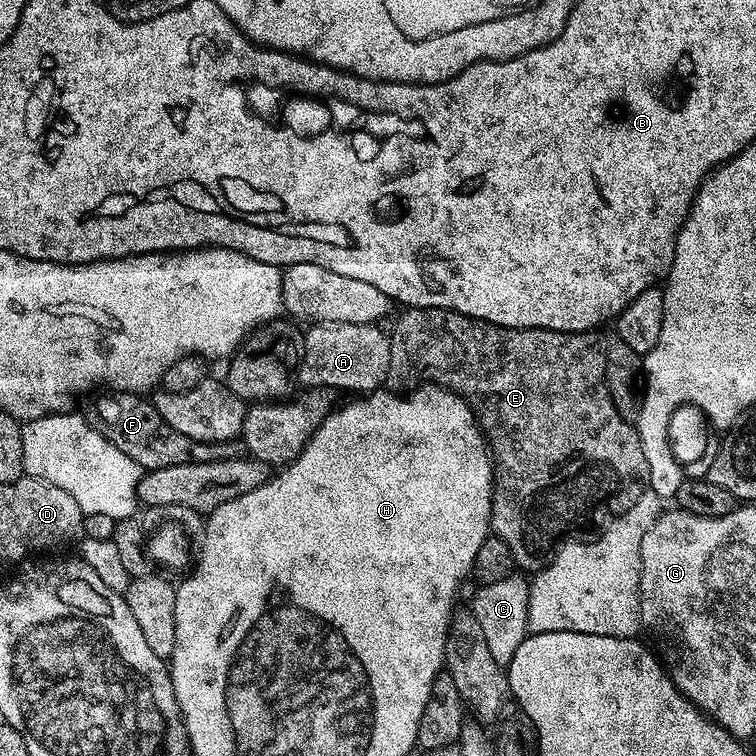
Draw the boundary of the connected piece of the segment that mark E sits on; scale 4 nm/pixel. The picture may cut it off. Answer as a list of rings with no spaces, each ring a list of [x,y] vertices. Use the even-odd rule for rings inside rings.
[[[404,308],[401,316],[395,317],[396,325],[393,326],[388,341],[390,342],[390,370],[386,381],[387,387],[392,390],[411,390],[417,387],[418,382],[427,382],[429,384],[438,384],[441,388],[448,388],[450,391],[461,396],[465,403],[468,404],[470,410],[476,416],[476,423],[480,426],[480,431],[484,433],[484,439],[488,441],[488,450],[492,457],[492,519],[490,521],[491,531],[502,542],[506,542],[506,546],[510,546],[510,554],[512,555],[513,565],[521,573],[535,574],[540,572],[547,564],[551,564],[553,555],[558,546],[563,546],[569,542],[587,542],[597,535],[601,530],[607,528],[608,523],[616,520],[622,514],[626,514],[626,510],[630,510],[634,506],[634,502],[638,502],[638,498],[642,498],[642,494],[648,488],[648,467],[646,466],[646,454],[642,454],[642,442],[640,441],[640,433],[636,431],[636,425],[631,420],[624,420],[618,414],[618,410],[614,406],[614,402],[608,396],[608,375],[606,374],[606,366],[608,363],[604,360],[604,349],[601,341],[595,340],[595,335],[587,332],[559,332],[558,330],[542,330],[541,328],[503,328],[497,324],[487,324],[481,320],[475,320],[469,316],[464,316],[460,312],[455,312],[449,308]]]

